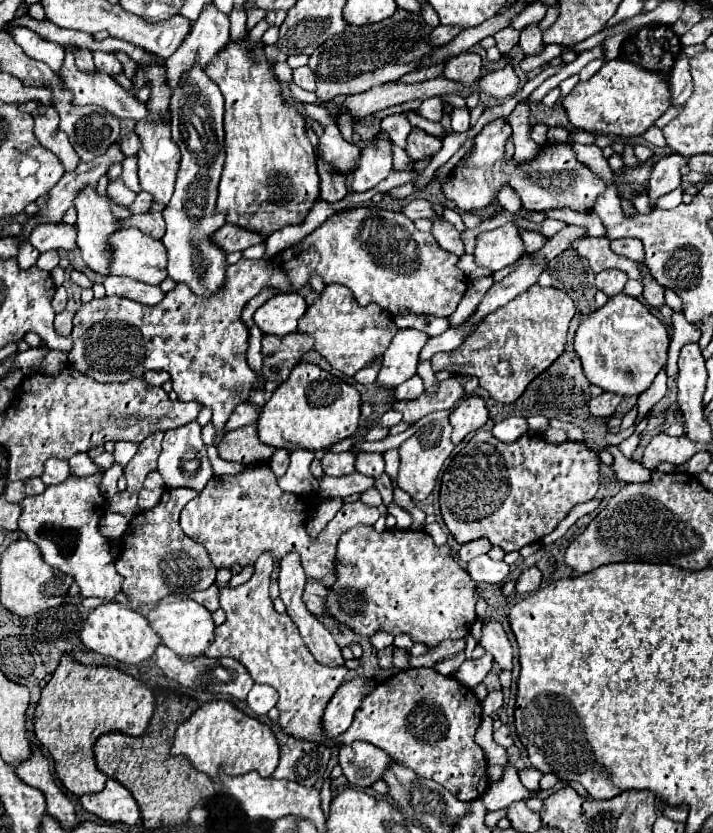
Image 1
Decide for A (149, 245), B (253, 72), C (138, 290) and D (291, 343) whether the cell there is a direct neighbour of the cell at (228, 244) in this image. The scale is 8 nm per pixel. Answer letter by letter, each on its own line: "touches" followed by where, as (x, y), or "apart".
A: apart
B: touches (246, 228)
C: apart
D: apart

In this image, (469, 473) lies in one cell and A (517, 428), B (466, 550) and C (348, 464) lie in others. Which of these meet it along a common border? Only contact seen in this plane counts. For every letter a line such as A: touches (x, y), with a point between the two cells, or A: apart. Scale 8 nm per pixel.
A: touches (511, 441)
B: touches (477, 539)
C: apart

